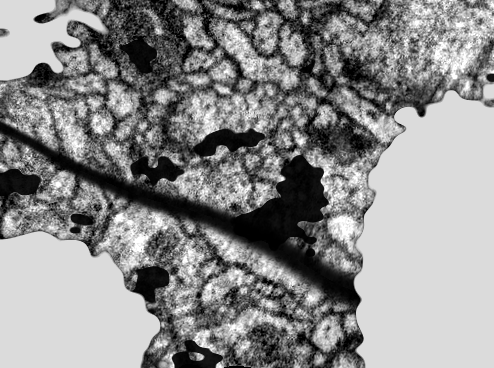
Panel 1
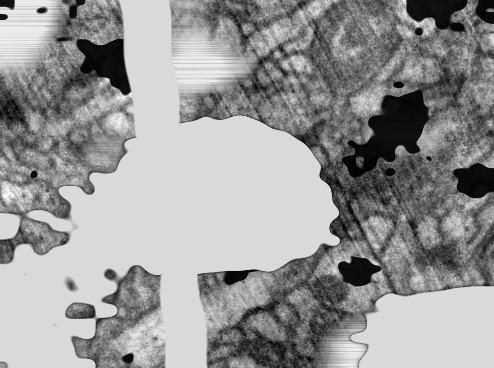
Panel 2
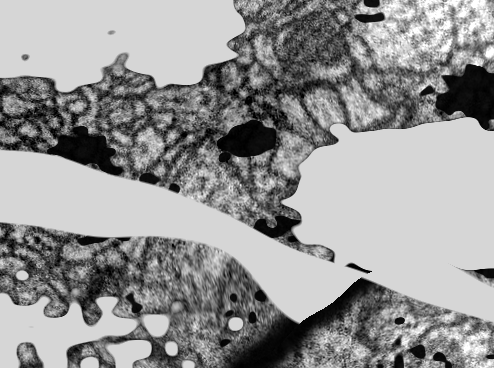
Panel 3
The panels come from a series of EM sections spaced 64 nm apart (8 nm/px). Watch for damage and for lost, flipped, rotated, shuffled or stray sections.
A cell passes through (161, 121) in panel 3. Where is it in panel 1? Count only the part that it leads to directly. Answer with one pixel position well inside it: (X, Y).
(282, 136)

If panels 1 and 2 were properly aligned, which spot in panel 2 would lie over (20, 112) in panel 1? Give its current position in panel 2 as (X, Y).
(462, 125)

